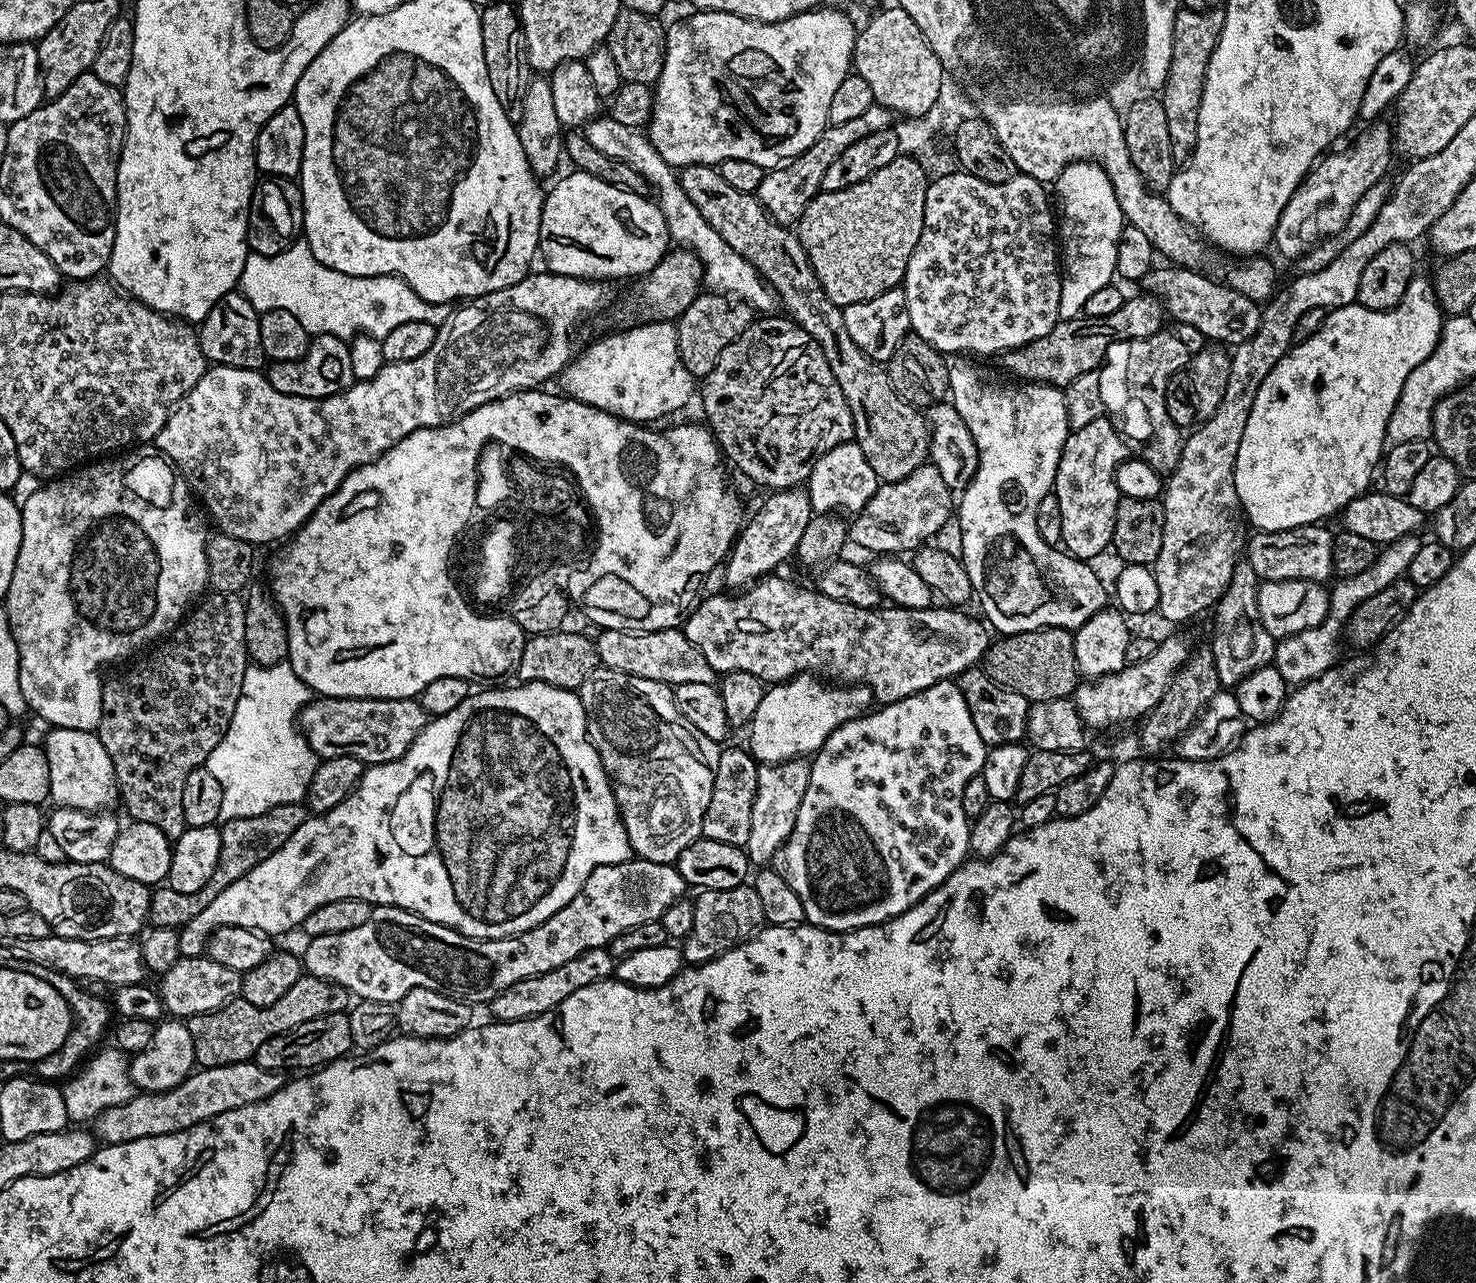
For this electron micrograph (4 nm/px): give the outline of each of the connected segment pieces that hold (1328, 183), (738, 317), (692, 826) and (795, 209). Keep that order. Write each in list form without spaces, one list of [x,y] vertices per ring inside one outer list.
[[[1376,122],[1365,128],[1368,129],[1345,152],[1333,151],[1325,155],[1309,172],[1304,183],[1298,186],[1298,190],[1294,190],[1290,202],[1286,202],[1282,218],[1278,218],[1274,248],[1282,255],[1289,256],[1289,261],[1299,260],[1328,236],[1337,236],[1346,226],[1350,214],[1354,214],[1358,198],[1362,198],[1370,186],[1385,179],[1394,153],[1393,129],[1389,125],[1387,128],[1384,122]]]
[[[711,290],[701,291],[699,296],[686,306],[686,310],[675,321],[678,334],[678,354],[682,366],[694,378],[703,378],[714,370],[714,362],[718,362],[718,354],[730,346],[746,331],[754,319],[754,309],[731,296],[722,296]]]
[[[597,666],[594,674],[590,674],[578,689],[578,695],[586,710],[588,739],[598,750],[602,766],[608,771],[633,853],[642,860],[675,864],[690,842],[701,839],[706,806],[710,806],[710,794],[714,790],[717,753],[703,748],[700,733],[682,718],[675,691],[667,684]]]
[[[874,103],[866,114],[861,114],[858,118],[853,118],[847,122],[829,124],[824,132],[802,154],[798,154],[786,164],[781,164],[779,168],[765,171],[762,182],[758,190],[754,193],[760,200],[761,206],[779,224],[792,226],[799,221],[802,210],[806,210],[808,203],[812,201],[822,191],[822,178],[826,178],[826,170],[830,170],[830,165],[846,150],[846,146],[854,146],[858,138],[866,138],[866,134],[874,134],[878,130],[886,130],[893,127],[894,114],[886,106]]]

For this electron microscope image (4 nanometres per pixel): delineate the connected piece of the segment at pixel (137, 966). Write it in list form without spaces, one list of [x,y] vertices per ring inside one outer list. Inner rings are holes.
[[[53,934],[46,938],[15,940],[12,950],[24,960],[40,963],[52,971],[72,977],[77,982],[97,980],[100,984],[119,986],[142,984],[146,980],[144,956],[140,952],[140,944],[127,936],[105,940],[79,940],[78,938],[62,938]]]

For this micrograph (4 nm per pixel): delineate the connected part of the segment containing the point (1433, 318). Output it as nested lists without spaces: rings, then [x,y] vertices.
[[[1414,282],[1408,287],[1406,305],[1408,304],[1408,328],[1404,328],[1404,316],[1399,307],[1389,308],[1386,312],[1364,308],[1359,302],[1347,304],[1341,308],[1333,308],[1327,313],[1322,326],[1313,336],[1305,340],[1293,343],[1288,353],[1280,359],[1266,374],[1266,382],[1258,386],[1258,394],[1254,397],[1254,406],[1250,406],[1250,418],[1246,418],[1246,430],[1242,430],[1242,446],[1238,446],[1238,458],[1234,470],[1234,486],[1238,490],[1240,507],[1249,525],[1261,532],[1285,532],[1298,526],[1307,524],[1320,524],[1327,516],[1335,517],[1343,512],[1344,508],[1354,498],[1358,498],[1364,492],[1369,491],[1372,480],[1372,471],[1377,471],[1382,457],[1386,451],[1384,439],[1386,438],[1386,426],[1390,422],[1390,414],[1394,414],[1394,406],[1398,406],[1398,394],[1402,394],[1402,386],[1406,386],[1406,378],[1410,378],[1410,370],[1414,366],[1422,366],[1426,358],[1436,348],[1440,341],[1440,335],[1444,329],[1445,313],[1436,300],[1436,291],[1431,283]]]

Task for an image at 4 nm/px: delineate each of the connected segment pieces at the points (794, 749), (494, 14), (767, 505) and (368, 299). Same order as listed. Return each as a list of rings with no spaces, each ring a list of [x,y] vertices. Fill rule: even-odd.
[[[801,674],[771,685],[765,691],[762,702],[758,702],[758,710],[754,710],[752,723],[747,725],[747,751],[760,764],[782,764],[785,760],[799,760],[811,757],[830,738],[838,726],[856,716],[862,716],[873,707],[874,697],[870,689],[863,686],[837,686],[832,682],[825,682],[816,674]]]
[[[508,4],[483,5],[480,21],[482,50],[486,58],[486,74],[490,78],[490,86],[494,86],[494,94],[498,94],[498,102],[502,102],[502,110],[509,120],[518,122],[522,118],[522,100],[530,79],[528,47],[519,11]]]
[[[803,487],[781,488],[765,496],[768,497],[761,502],[760,509],[753,516],[751,513],[726,557],[725,582],[729,589],[743,590],[775,573],[783,560],[791,561],[795,557],[798,542],[802,542],[806,526],[810,526],[812,521],[812,503]]]
[[[303,238],[297,239],[286,250],[273,256],[249,251],[246,266],[242,266],[238,288],[259,313],[290,310],[290,314],[294,314],[294,318],[298,318],[298,322],[302,322],[302,326],[306,326],[306,330],[313,337],[326,335],[352,338],[364,333],[383,338],[390,334],[390,330],[394,330],[394,326],[402,326],[402,322],[430,322],[439,326],[450,311],[449,305],[431,304],[418,298],[418,294],[414,294],[414,290],[401,276],[351,276],[330,266],[322,266],[322,262],[314,258],[308,241]]]

